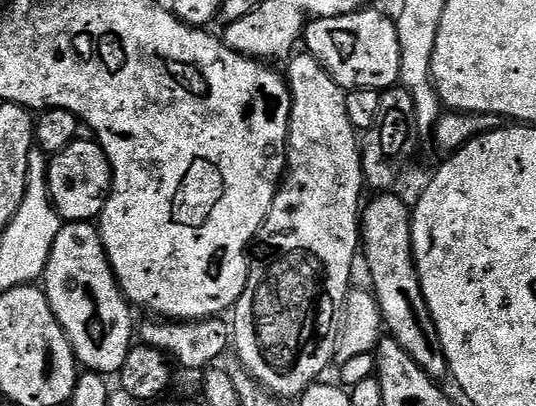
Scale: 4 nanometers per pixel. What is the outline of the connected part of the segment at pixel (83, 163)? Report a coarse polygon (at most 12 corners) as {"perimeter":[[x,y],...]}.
{"perimeter":[[96,140],[48,158],[62,222],[96,222],[113,169]]}

